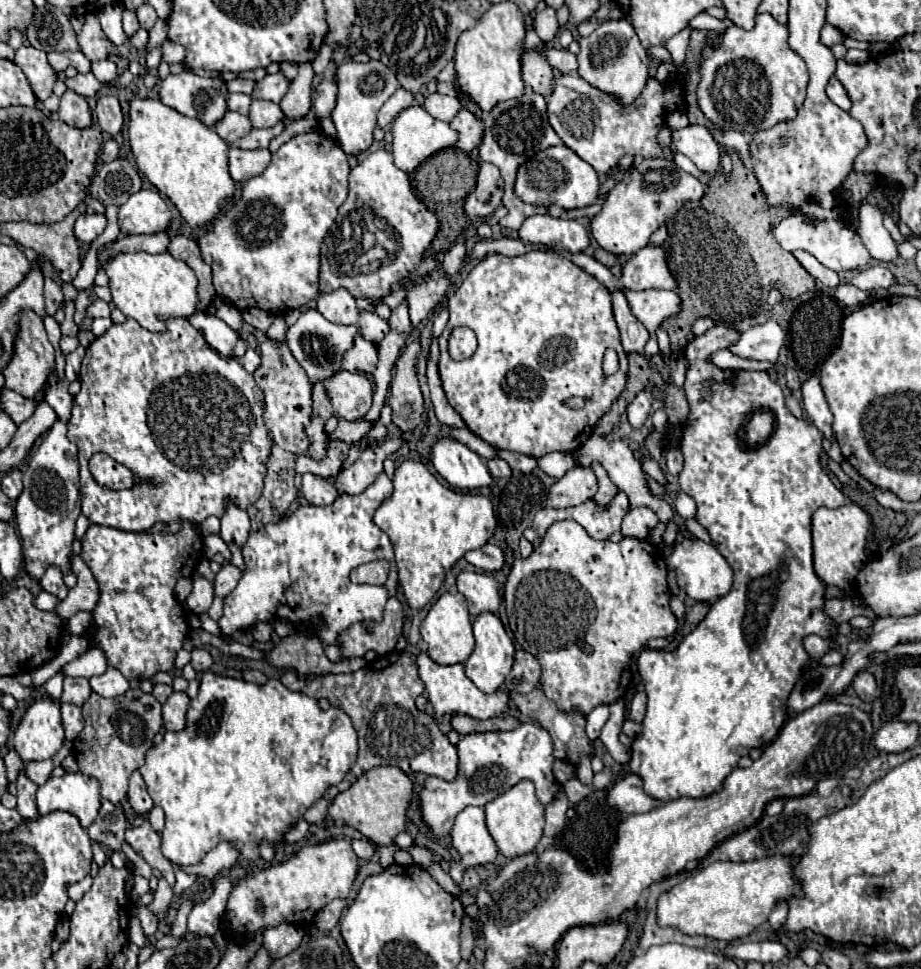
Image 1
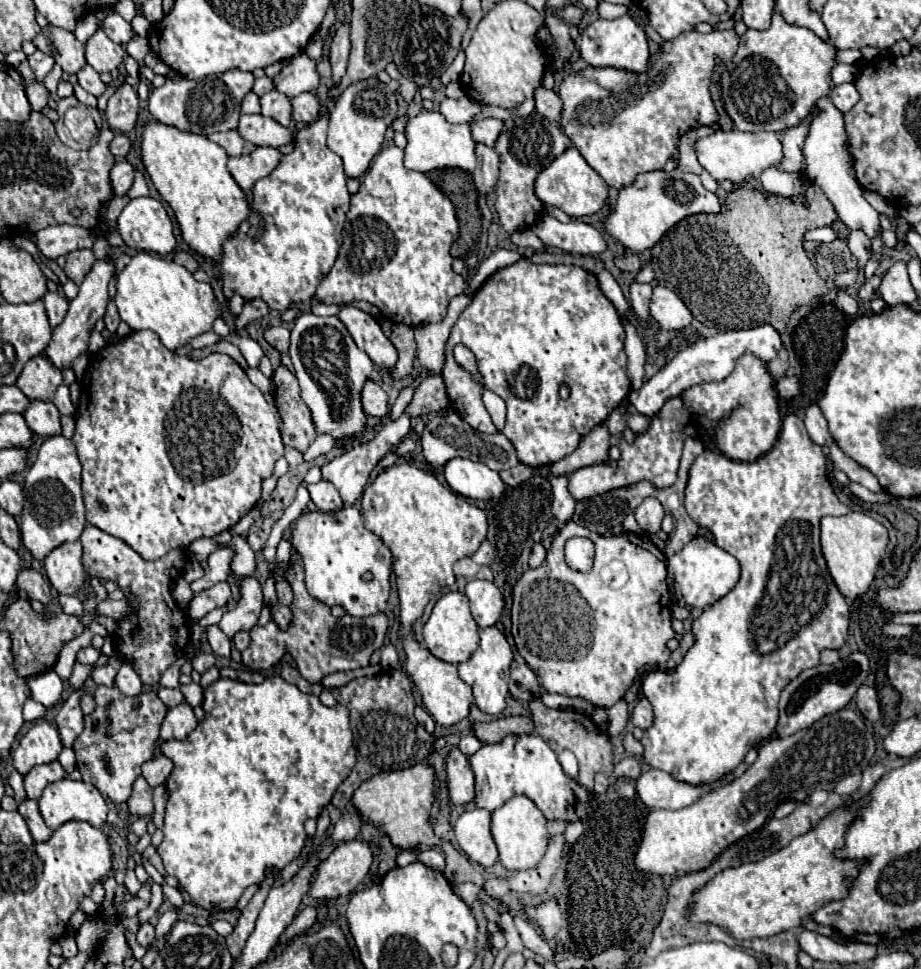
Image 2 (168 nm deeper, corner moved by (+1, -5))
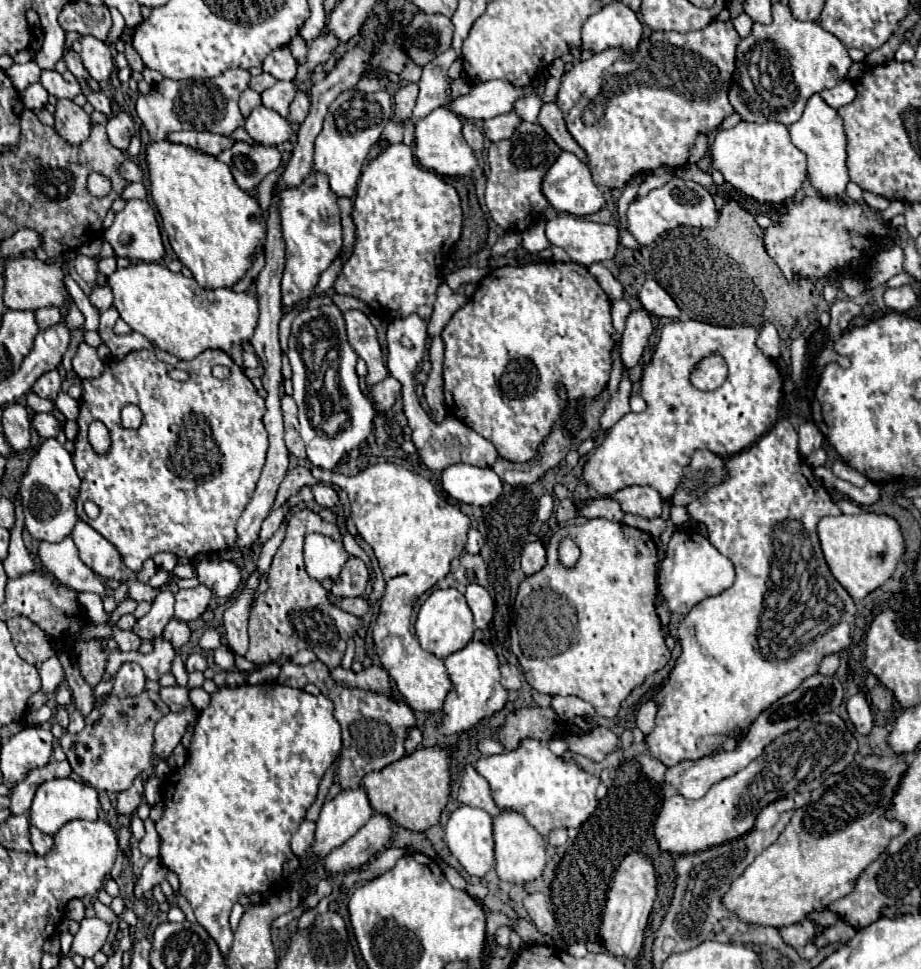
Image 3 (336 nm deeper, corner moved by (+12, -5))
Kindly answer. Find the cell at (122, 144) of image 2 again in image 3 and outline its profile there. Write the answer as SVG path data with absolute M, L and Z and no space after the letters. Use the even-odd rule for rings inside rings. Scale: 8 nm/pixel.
M123 112L111 116L107 122L107 136L113 146L117 146L119 150L127 150L131 138L135 136L135 124L131 116Z

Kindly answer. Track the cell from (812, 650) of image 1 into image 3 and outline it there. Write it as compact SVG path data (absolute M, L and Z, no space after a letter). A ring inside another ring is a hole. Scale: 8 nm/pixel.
M829 654L821 660L821 666L819 666L819 674L821 676L835 676L839 668L839 656L837 654Z

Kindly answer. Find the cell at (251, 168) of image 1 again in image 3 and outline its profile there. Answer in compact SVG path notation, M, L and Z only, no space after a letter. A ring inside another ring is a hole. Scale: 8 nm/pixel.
M235 142L229 150L221 152L217 160L225 162L239 184L241 190L253 190L259 182L281 164L281 152L277 148L251 146L245 142Z

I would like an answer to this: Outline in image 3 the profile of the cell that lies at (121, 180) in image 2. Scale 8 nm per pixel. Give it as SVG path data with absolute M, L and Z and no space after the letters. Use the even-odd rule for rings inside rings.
M127 158L127 160L123 162L123 166L119 168L119 172L123 174L123 178L125 178L127 182L141 182L141 180L143 180L143 170L141 170L141 166L139 166L137 162L133 162L131 158Z

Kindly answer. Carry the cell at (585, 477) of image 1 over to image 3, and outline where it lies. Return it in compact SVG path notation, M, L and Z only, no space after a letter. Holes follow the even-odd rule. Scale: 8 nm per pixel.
M671 320L663 326L659 344L655 346L653 360L645 366L641 378L641 396L647 402L645 412L629 412L613 428L609 428L605 440L595 448L587 466L583 468L581 478L587 482L587 488L601 496L611 496L627 486L653 486L665 500L673 498L677 486L685 480L685 468L695 450L705 448L717 456L733 456L753 446L779 418L779 400L783 390L783 376L775 360L767 358L757 348L759 326L715 326L697 320ZM711 354L721 354L727 362L729 374L727 380L715 390L699 390L691 384L689 376L697 364Z

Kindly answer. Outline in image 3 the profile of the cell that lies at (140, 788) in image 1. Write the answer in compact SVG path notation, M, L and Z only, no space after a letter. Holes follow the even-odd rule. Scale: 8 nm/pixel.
M135 778L131 788L119 792L115 810L117 810L117 814L131 816L131 814L135 814L135 810L141 802L143 802L143 782L141 782L141 778Z

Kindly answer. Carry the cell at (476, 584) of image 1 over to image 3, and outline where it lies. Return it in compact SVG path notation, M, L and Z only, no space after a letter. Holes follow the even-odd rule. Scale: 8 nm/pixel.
M469 584L465 590L465 598L467 598L467 604L469 604L473 616L475 616L475 626L485 630L493 618L493 598L479 584Z

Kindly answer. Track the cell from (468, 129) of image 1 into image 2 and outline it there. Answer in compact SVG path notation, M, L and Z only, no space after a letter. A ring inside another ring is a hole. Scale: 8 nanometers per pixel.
M496 118L478 120L478 122L470 122L470 128L472 128L472 140L476 144L488 144L492 148L502 130L502 120Z

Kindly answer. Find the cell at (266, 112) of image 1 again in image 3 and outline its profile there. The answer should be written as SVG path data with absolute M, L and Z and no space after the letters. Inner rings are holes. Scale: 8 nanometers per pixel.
M277 82L273 88L269 88L261 94L261 100L267 108L273 108L281 116L287 116L289 104L293 102L295 92L297 92L297 86L293 82Z

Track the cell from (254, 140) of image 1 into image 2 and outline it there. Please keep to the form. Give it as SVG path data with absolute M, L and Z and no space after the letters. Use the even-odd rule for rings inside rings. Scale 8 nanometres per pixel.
M228 130L228 132L218 132L218 134L212 134L210 136L216 144L220 144L228 156L242 156L242 154L248 154L252 152L256 146L248 140L244 140L236 130Z

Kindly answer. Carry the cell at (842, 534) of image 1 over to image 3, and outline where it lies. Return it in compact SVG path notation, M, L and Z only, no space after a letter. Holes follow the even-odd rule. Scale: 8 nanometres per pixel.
M861 512L857 516L831 516L823 518L817 526L821 548L825 554L825 560L833 572L833 576L841 582L841 586L855 598L865 598L875 588L883 586L891 574L895 572L903 552L905 542L901 528L895 518L887 514L875 514L875 512Z

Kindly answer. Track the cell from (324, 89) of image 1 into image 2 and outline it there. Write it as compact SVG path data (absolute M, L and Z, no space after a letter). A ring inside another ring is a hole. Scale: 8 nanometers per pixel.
M342 24L336 28L332 36L332 44L330 44L332 76L328 80L328 88L334 88L342 80L346 72L346 64L348 64L348 52L350 52L350 26Z

